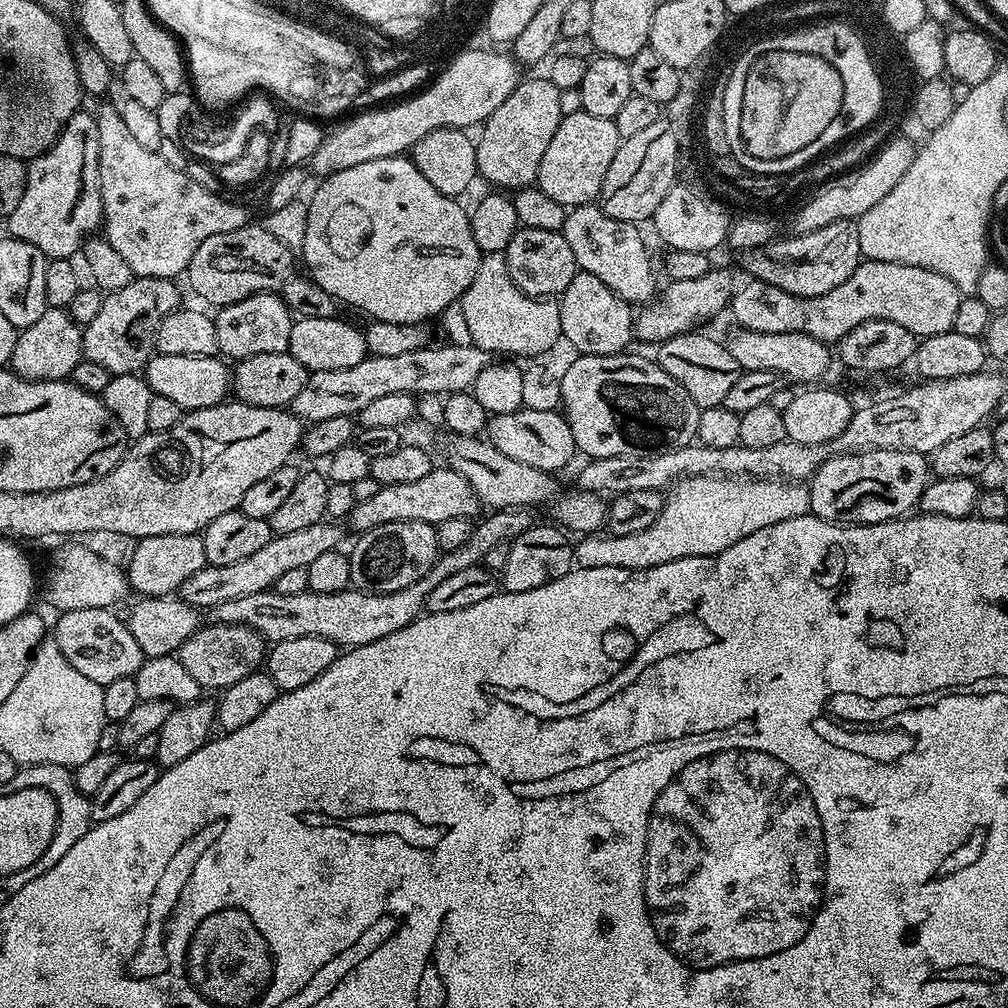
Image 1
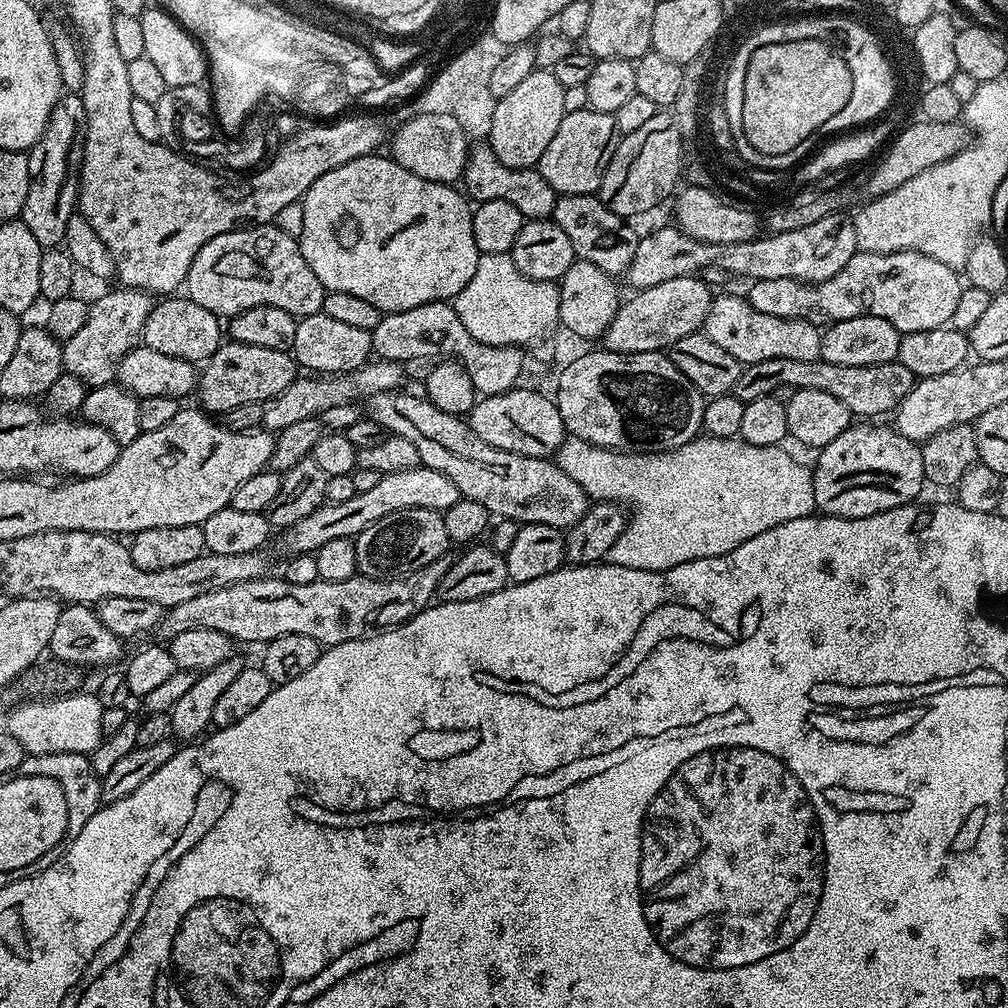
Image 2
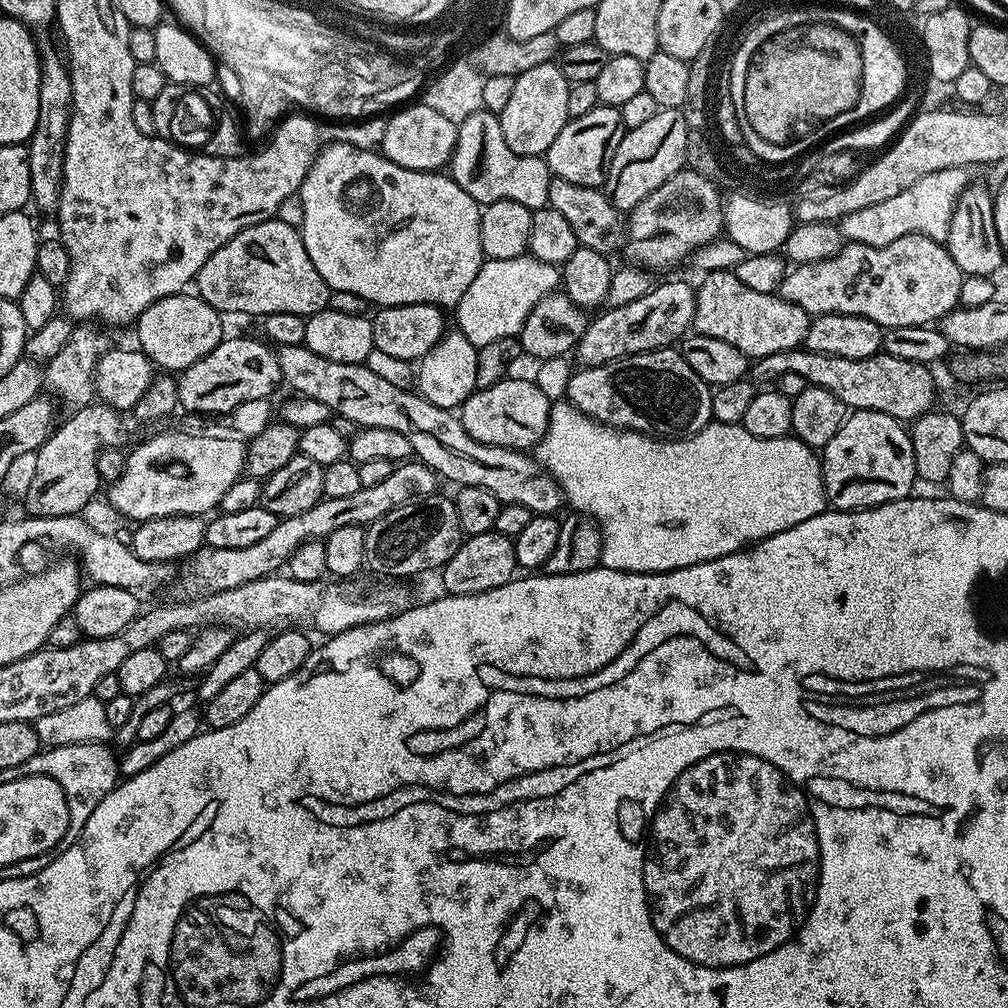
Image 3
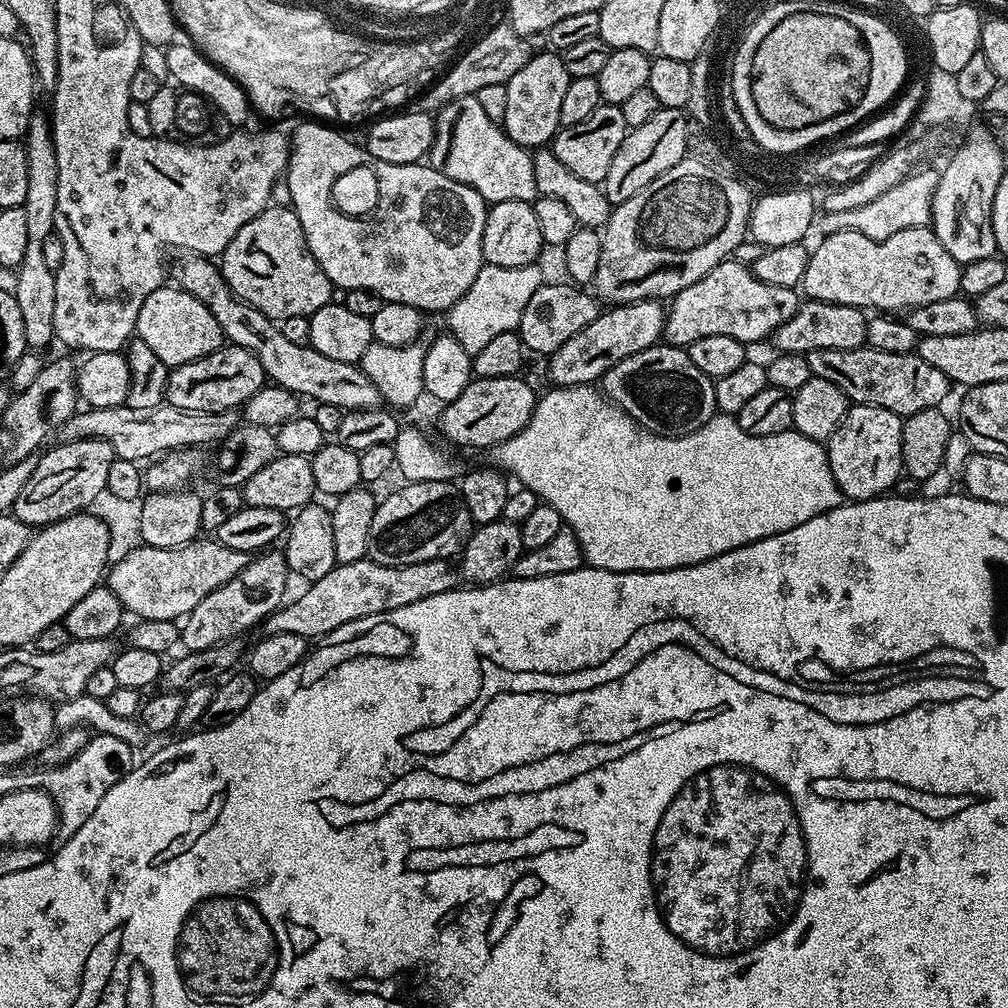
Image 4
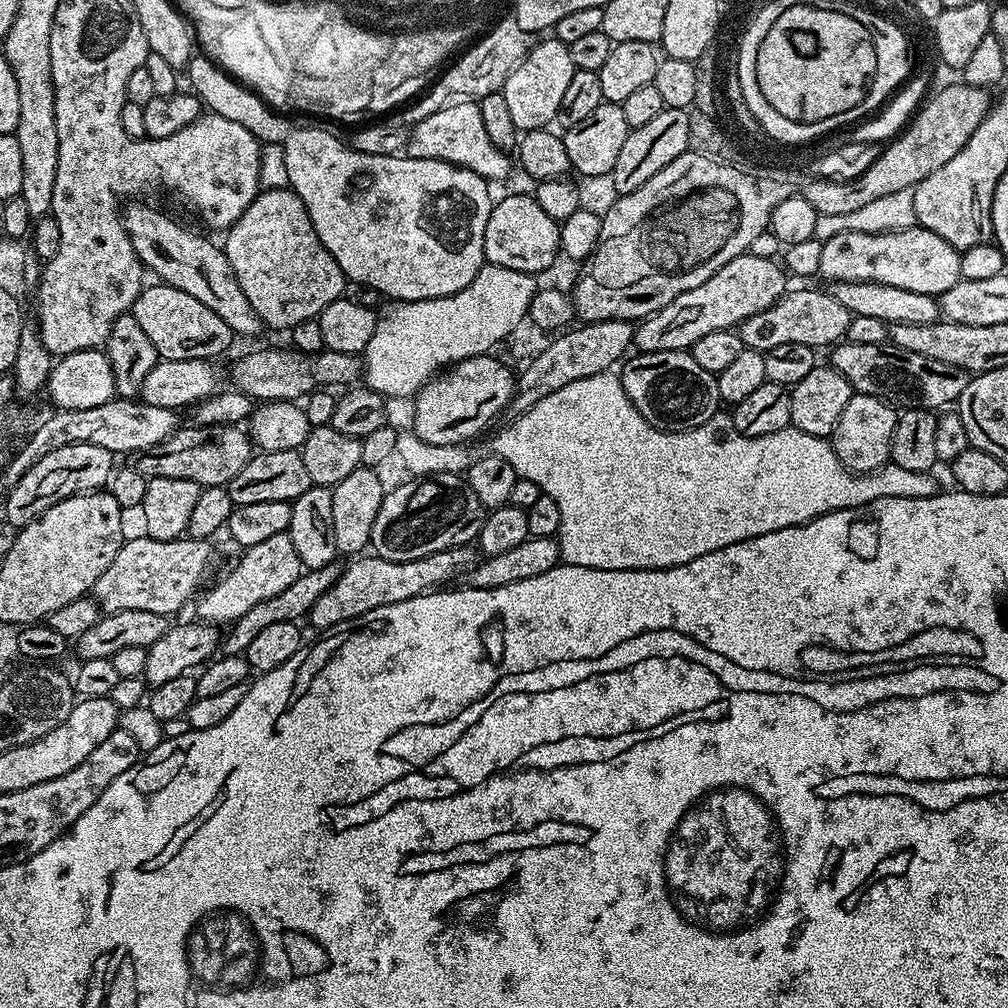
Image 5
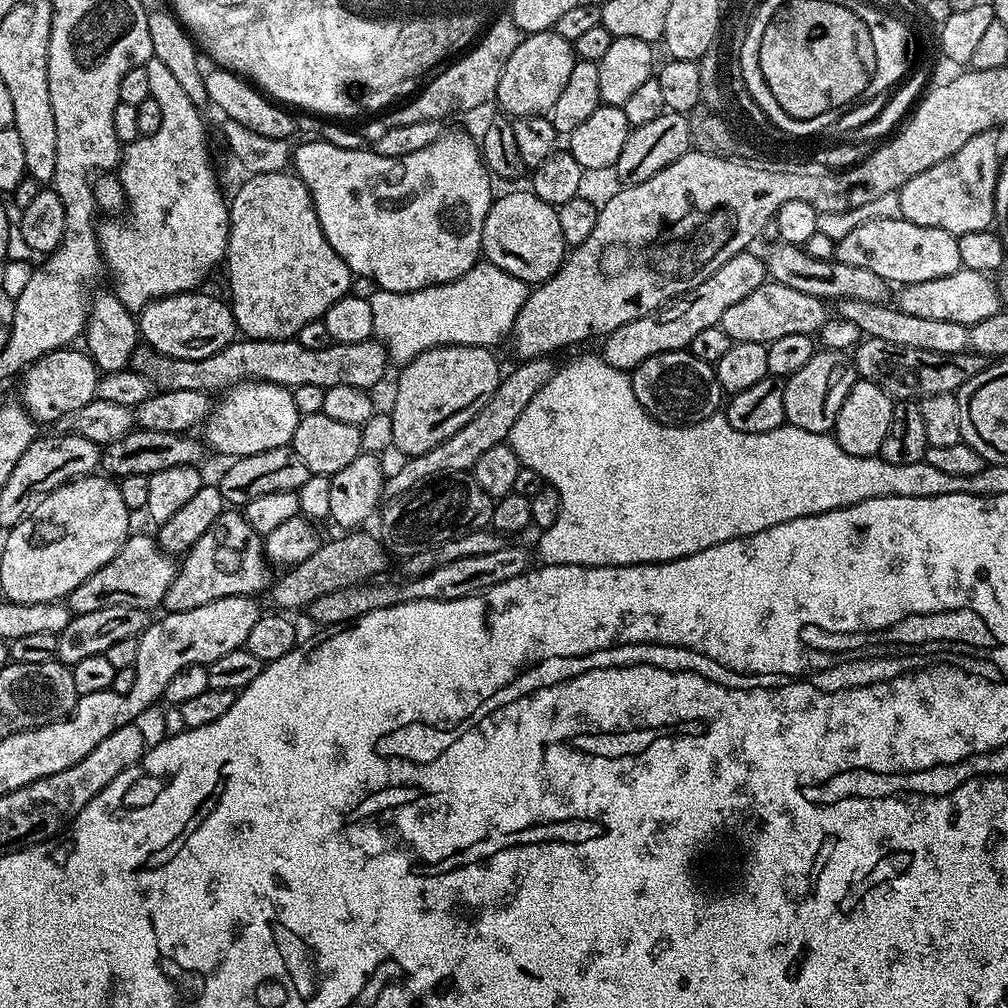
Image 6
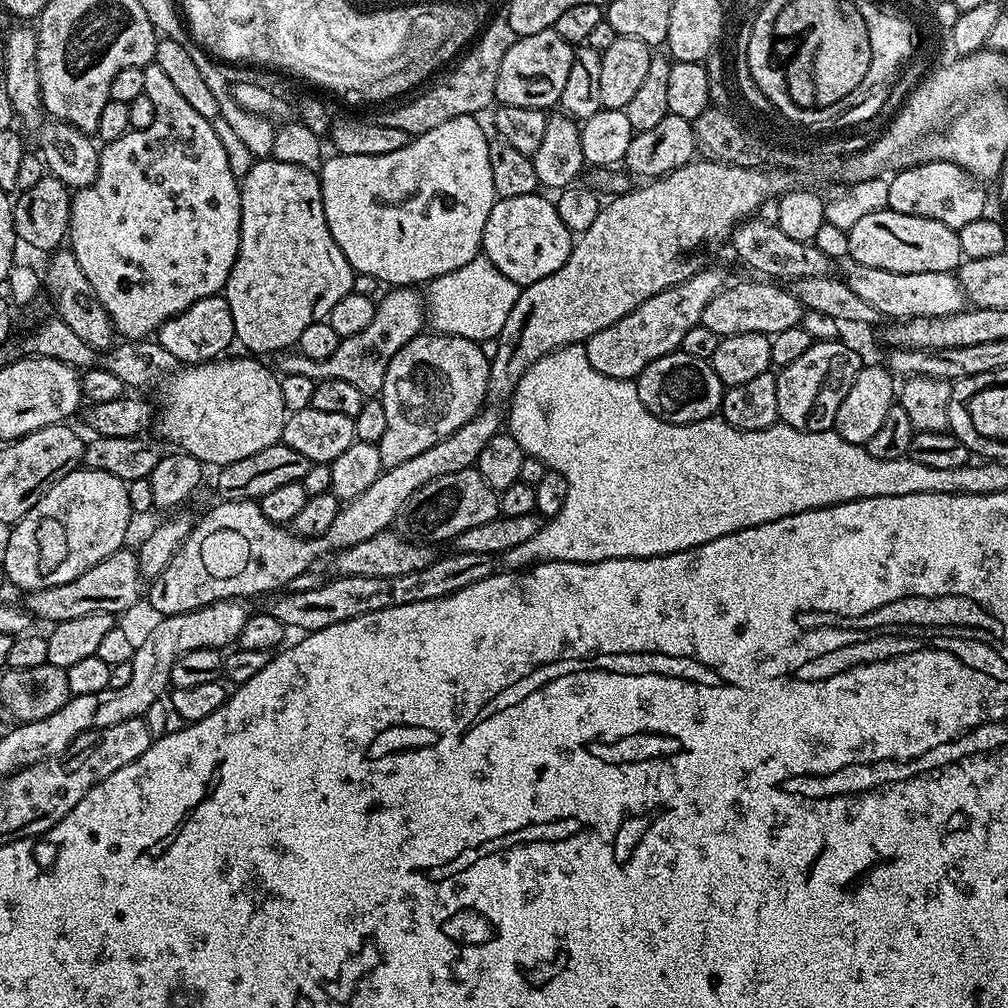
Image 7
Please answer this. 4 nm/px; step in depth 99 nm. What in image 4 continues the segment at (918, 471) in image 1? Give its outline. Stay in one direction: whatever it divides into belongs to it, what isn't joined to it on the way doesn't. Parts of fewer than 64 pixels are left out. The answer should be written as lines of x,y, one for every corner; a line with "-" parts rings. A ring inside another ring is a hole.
852,404
838,430
826,442
830,470
840,487
841,497
849,501
872,500
891,493
904,472
902,430
904,420
885,408

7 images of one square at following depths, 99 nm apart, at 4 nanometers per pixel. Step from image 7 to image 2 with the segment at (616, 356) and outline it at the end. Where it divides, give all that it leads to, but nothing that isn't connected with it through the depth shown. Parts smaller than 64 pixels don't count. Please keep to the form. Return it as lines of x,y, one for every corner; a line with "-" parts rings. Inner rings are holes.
720,294
713,299
712,309
704,327
703,335
709,336
714,342
718,342
718,346
722,346
722,350
726,350
726,354
730,354
742,366
751,366
753,364
761,364
767,360
782,360
790,358
798,362
817,363
820,360
820,337
821,329
813,324
807,318
797,318
795,320
779,320
776,316
763,316
758,310
754,310
754,306
748,303
743,295
740,296
724,296
728,294

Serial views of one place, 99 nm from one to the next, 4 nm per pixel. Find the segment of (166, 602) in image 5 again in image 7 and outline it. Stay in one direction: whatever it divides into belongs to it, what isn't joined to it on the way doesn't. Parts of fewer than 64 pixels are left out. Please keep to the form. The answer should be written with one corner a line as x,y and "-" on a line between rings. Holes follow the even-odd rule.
125,546
119,552
110,554
102,562
90,566
78,578
62,582
62,586
50,586
37,592
29,592
23,598
23,607
37,621
48,620
52,624
66,622
70,618
82,618
82,614
111,612
119,614
142,600
142,577
139,572
139,558
131,547

